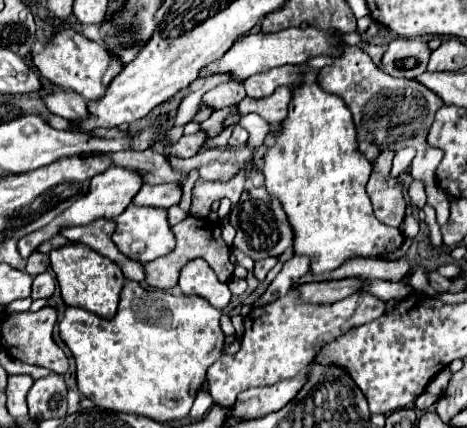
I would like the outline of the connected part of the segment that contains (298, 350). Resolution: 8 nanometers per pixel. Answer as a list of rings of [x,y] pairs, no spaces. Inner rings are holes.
[[[288,292],[284,298],[266,304],[262,308],[252,308],[244,318],[244,334],[240,350],[232,356],[216,360],[208,368],[208,390],[214,402],[222,408],[230,408],[236,402],[236,396],[248,388],[270,386],[278,380],[294,378],[298,372],[304,372],[318,348],[336,340],[346,330],[376,320],[384,314],[384,302],[372,294],[352,294],[346,300],[334,304],[304,304],[294,292]]]

